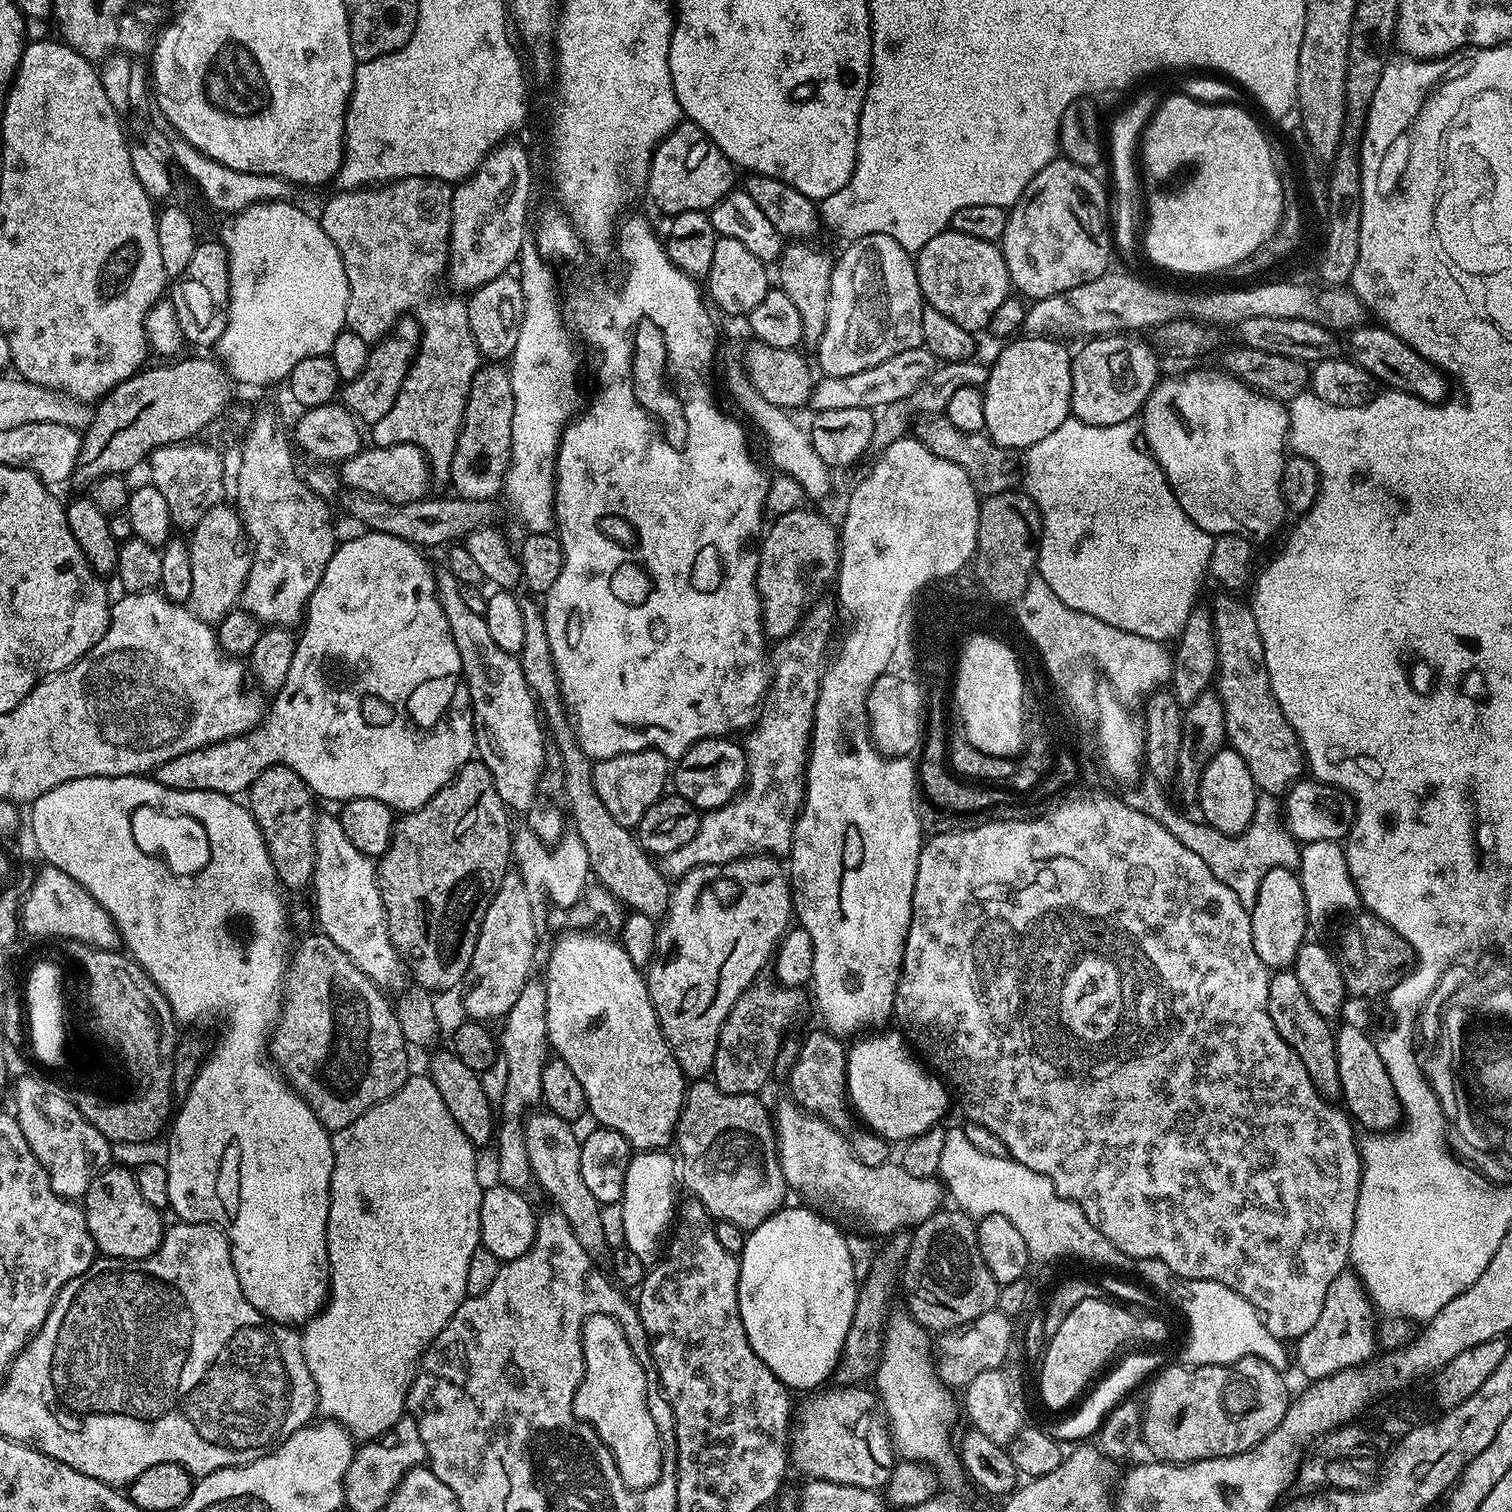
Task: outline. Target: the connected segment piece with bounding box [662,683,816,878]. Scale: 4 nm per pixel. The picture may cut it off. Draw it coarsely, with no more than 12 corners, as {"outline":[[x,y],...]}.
{"outline":[[773,683],[747,733],[746,787],[663,857],[701,864],[792,851],[813,700]]}

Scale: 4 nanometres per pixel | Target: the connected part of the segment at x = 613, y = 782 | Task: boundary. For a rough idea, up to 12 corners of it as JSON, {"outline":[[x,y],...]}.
{"outline":[[656,748],[593,763],[615,821],[632,830],[665,795],[670,760]]}

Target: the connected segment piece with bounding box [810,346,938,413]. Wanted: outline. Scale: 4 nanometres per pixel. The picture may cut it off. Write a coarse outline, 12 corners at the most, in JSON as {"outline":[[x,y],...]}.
{"outline":[[926,347],[849,376],[815,381],[810,408],[871,408],[908,400],[936,373]]}

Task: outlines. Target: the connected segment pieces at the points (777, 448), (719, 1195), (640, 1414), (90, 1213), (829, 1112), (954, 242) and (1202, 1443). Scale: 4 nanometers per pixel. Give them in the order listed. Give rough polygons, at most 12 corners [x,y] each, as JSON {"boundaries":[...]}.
{"boundaries":[[[726,368],[737,408],[768,440],[776,469],[819,502],[833,491],[809,431]],[[689,1083],[674,1136],[713,1221],[785,1207],[776,1125],[756,1094]],[[620,1321],[583,1324],[574,1414],[626,1486],[663,1472],[647,1369]],[[105,1168],[82,1207],[97,1253],[145,1260],[165,1230],[133,1169]],[[827,1030],[800,1040],[791,1099],[847,1133],[848,1048]],[[943,230],[914,263],[927,307],[983,333],[1010,295],[999,243]],[[1257,1356],[1164,1366],[1142,1400],[1155,1459],[1237,1456],[1286,1418]]]}

